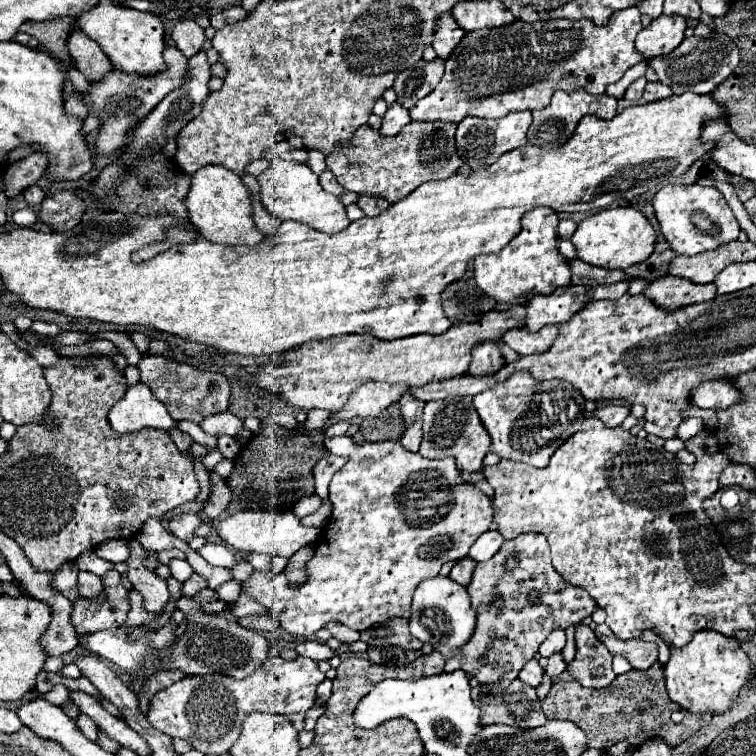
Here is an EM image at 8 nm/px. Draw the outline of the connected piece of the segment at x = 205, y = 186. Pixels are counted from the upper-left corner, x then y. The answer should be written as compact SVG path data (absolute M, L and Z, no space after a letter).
M208 165L192 175L192 187L186 197L186 207L190 213L190 221L196 225L196 229L200 229L200 235L204 235L212 243L256 245L264 239L252 219L252 195L248 187L238 175L224 167Z

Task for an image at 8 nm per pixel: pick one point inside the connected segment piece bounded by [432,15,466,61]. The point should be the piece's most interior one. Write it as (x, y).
(448, 35)

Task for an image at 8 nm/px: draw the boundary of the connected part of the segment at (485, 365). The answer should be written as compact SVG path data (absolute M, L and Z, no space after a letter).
M480 343L476 345L476 349L472 349L472 367L470 367L470 375L492 375L498 373L502 367L506 365L504 355L500 353L496 343Z

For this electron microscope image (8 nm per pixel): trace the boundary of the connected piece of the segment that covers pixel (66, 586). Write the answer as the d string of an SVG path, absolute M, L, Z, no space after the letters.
M72 561L72 563L68 563L66 567L60 567L60 569L54 573L52 585L54 585L64 597L68 597L70 601L76 601L76 597L78 597L78 587L76 587L78 571L80 571L80 569L78 569L76 563Z

